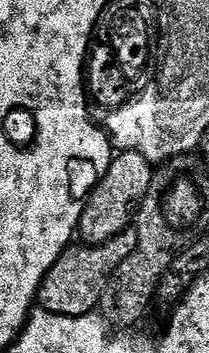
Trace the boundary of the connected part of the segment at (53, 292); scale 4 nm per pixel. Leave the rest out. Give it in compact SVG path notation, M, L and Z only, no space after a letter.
M127 229L116 237L112 237L112 241L101 243L98 247L85 245L67 247L66 252L56 261L56 265L52 265L52 269L48 269L42 287L38 291L37 302L40 304L41 310L68 317L91 314L99 306L102 288L108 279L108 272L121 267L122 262L137 246L137 234L133 230Z

